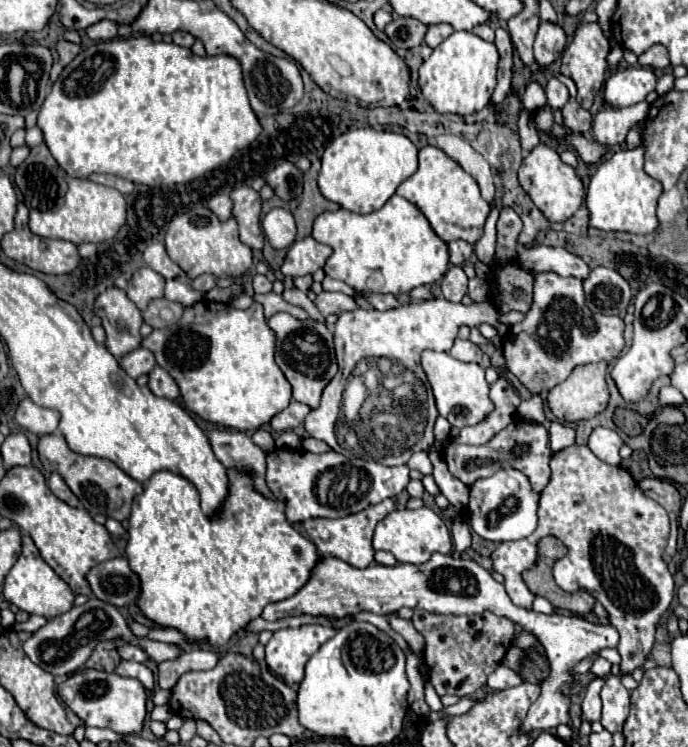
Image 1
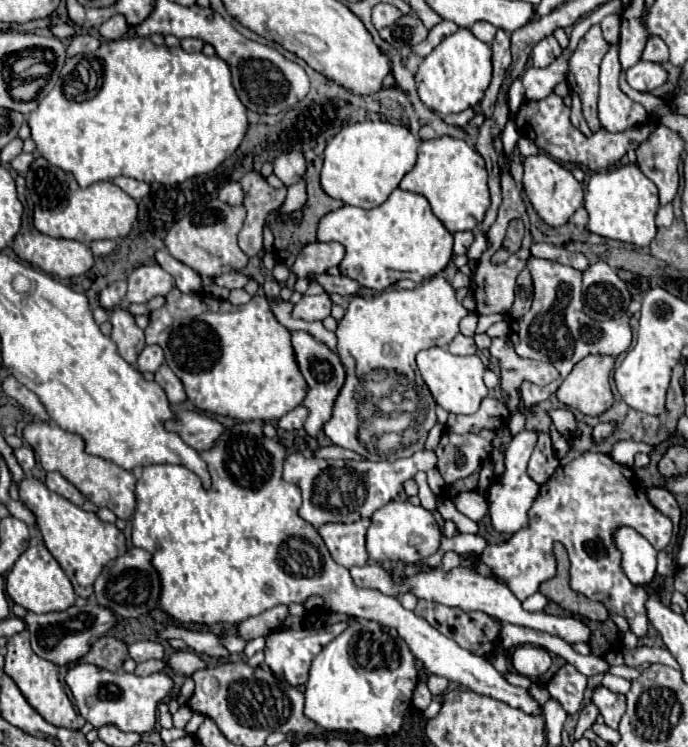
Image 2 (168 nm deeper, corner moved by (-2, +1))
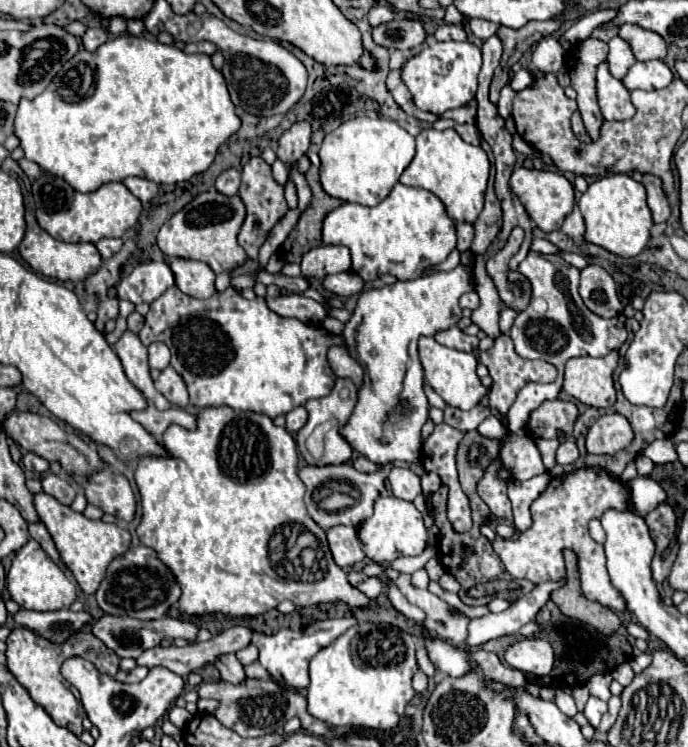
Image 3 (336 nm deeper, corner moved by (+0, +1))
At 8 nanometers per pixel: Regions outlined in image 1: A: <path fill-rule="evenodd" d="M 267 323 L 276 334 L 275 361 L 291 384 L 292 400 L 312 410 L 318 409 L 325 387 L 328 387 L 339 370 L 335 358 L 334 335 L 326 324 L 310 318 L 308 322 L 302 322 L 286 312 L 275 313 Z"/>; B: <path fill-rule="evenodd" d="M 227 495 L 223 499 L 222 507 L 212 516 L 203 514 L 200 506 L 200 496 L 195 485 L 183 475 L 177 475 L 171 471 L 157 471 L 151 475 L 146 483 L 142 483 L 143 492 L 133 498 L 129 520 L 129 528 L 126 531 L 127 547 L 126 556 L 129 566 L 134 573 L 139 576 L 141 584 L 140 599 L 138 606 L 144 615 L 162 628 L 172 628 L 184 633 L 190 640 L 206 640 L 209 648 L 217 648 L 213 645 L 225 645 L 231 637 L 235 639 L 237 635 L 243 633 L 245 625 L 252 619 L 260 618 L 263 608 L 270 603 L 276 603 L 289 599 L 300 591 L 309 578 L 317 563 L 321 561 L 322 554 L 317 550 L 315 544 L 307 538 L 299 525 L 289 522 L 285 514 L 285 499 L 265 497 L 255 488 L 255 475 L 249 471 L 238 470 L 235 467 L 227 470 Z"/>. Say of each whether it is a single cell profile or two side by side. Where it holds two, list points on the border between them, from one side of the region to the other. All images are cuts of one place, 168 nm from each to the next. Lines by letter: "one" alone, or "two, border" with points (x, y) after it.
A: one
B: one

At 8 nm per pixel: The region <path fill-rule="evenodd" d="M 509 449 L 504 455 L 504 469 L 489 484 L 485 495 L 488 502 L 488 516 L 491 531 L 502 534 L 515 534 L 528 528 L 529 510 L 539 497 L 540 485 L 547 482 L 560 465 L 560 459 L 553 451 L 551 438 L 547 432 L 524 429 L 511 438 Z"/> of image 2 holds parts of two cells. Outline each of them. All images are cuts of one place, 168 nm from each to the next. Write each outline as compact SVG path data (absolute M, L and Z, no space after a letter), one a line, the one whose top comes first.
M524 429L515 437L511 438L509 449L504 455L504 469L501 474L489 484L485 495L488 502L488 516L491 519L491 531L502 534L515 534L523 528L528 528L529 510L533 506L535 499L539 497L540 484L533 481L527 474L528 463L535 445L537 445L538 435L534 429Z
M537 431L537 445L531 453L527 474L537 484L543 485L560 465L560 459L553 451L551 438L547 432Z

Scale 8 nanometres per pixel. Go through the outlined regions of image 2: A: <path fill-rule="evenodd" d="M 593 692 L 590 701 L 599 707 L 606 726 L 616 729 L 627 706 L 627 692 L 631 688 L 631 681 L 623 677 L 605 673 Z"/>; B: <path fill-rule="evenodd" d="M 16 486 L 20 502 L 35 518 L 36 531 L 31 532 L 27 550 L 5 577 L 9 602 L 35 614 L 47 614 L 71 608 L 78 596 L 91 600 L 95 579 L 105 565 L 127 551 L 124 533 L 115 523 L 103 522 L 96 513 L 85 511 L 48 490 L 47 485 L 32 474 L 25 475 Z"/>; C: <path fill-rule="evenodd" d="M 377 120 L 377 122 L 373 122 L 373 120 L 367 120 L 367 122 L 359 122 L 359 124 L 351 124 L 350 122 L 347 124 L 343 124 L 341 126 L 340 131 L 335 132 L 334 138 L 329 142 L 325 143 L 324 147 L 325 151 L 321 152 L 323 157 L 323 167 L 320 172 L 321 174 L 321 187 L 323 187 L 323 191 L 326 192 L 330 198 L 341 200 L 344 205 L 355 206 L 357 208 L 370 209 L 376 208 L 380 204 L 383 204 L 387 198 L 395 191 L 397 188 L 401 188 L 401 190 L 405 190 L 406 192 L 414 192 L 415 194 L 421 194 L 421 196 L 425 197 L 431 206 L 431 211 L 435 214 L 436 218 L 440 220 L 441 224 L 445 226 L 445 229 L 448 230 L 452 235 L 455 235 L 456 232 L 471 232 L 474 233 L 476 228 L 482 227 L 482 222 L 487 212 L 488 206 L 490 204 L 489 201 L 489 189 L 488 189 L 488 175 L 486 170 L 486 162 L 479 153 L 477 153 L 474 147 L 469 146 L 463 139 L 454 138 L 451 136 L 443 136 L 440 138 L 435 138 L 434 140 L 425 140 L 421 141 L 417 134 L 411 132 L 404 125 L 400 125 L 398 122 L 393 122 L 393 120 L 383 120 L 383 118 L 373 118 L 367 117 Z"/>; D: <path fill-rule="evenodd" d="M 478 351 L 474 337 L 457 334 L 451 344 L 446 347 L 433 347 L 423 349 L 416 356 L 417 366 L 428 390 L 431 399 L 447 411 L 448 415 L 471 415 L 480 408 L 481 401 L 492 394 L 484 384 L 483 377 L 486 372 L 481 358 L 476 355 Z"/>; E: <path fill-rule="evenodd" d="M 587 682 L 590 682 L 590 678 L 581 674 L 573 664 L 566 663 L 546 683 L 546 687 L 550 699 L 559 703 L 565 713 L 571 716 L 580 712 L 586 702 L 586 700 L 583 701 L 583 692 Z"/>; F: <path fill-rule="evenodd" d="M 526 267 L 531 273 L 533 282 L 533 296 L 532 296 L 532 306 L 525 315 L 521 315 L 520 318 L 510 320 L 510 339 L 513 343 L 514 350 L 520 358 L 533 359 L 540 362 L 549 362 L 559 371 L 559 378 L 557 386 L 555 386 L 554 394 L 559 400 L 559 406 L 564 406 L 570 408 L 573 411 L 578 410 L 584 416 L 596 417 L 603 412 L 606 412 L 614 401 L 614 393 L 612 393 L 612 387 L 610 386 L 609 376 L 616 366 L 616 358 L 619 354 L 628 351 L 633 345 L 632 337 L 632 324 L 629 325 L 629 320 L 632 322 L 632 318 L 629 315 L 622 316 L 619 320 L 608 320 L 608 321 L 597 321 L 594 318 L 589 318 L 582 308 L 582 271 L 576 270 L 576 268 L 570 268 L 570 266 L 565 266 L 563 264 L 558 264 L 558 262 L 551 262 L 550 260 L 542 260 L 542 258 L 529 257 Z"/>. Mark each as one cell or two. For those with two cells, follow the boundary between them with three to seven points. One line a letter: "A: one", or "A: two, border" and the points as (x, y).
A: two, border (599, 683), (612, 691), (625, 695)
B: two, border (36, 530), (41, 536), (46, 549), (72, 585), (76, 596)
C: two, border (420, 140), (414, 165), (400, 180), (398, 187)
D: two, border (446, 347), (447, 350), (456, 355), (475, 355)
E: one
F: two, border (615, 358), (612, 355), (603, 354), (587, 355), (559, 382)

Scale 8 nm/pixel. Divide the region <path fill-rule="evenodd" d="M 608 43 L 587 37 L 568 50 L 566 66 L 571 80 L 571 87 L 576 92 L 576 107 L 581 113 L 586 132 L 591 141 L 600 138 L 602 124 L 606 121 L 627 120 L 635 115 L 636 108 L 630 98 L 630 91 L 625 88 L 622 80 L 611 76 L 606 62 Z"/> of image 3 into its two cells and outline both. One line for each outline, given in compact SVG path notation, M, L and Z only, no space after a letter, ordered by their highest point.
M587 37L568 50L566 66L571 87L576 92L576 107L581 113L591 141L600 138L602 124L606 122L596 94L596 72L608 55L608 43Z
M603 62L597 69L596 94L606 121L627 120L635 115L636 108L630 98L630 91L622 80L611 76L607 62Z

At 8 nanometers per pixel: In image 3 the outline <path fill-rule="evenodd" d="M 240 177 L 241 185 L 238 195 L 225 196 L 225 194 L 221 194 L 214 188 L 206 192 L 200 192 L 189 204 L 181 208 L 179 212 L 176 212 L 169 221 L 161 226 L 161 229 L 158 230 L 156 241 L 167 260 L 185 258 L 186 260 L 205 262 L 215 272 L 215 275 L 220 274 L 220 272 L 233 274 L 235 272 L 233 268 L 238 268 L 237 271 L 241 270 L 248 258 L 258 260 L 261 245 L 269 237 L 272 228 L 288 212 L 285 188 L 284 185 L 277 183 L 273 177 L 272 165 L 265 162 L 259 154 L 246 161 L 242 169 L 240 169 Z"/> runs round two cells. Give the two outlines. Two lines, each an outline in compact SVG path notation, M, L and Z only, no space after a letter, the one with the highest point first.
M261 155L253 156L246 161L240 169L241 185L238 195L244 202L246 218L238 234L239 245L245 250L247 257L258 260L259 249L269 237L272 228L279 223L284 214L288 212L285 199L284 185L277 183L273 177L272 165L263 160Z
M212 188L197 194L189 204L165 222L158 230L156 241L167 260L185 258L205 262L215 272L235 272L241 270L248 260L245 250L239 245L238 234L246 218L244 202L239 195L225 196Z

